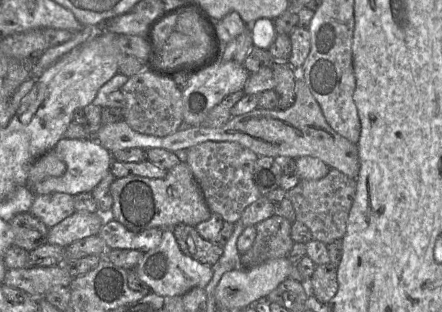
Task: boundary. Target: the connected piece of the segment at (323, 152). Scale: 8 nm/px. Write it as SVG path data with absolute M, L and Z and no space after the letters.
M298 71L296 80L295 102L284 111L256 108L249 113L232 116L221 127L187 126L164 137L139 133L133 130L123 119L116 123L102 125L94 137L111 153L127 148L142 148L144 150L163 148L176 152L178 150L188 150L206 141L237 142L259 157L268 156L276 158L286 156L293 159L303 156L315 157L326 163L330 168L339 170L350 178L357 179L360 171L357 145L342 137L331 128L317 100L312 95L303 77L299 75L300 71Z

